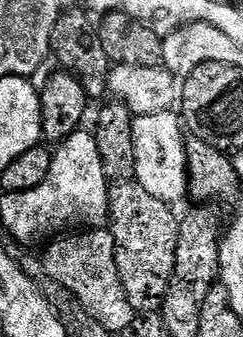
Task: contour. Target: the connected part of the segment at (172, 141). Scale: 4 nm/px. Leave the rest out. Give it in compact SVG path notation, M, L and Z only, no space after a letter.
M174 111L134 117L133 146L135 147L135 180L142 188L149 190L149 194L153 194L153 198L161 198L166 204L174 205L175 200L188 195L185 128L180 117Z

